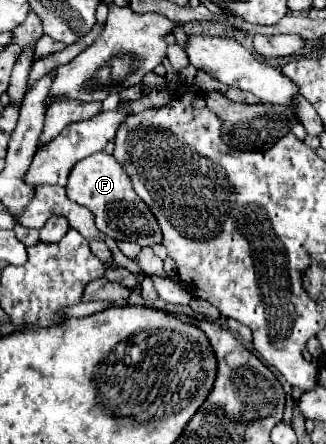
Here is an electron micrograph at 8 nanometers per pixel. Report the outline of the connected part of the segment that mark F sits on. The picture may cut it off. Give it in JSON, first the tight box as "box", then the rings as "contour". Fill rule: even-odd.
{"box":[68,152,162,246],"contour":[[[96,152],[84,160],[80,160],[74,170],[70,172],[68,184],[68,198],[90,208],[96,216],[96,226],[112,240],[128,240],[136,242],[140,246],[154,246],[162,242],[162,232],[160,226],[156,224],[156,218],[152,218],[152,210],[136,196],[132,182],[120,162],[106,154],[106,152]]]}

